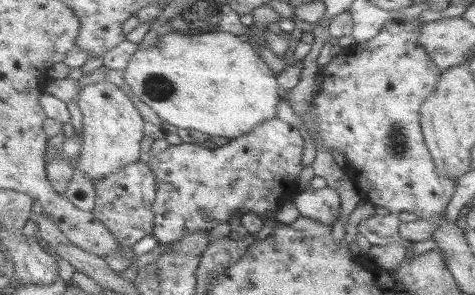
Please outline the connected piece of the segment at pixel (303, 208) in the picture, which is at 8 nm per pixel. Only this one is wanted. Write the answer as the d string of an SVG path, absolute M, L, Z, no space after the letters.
M327 186L319 189L306 189L295 197L296 207L301 215L321 223L333 225L342 217L343 198L337 188Z

